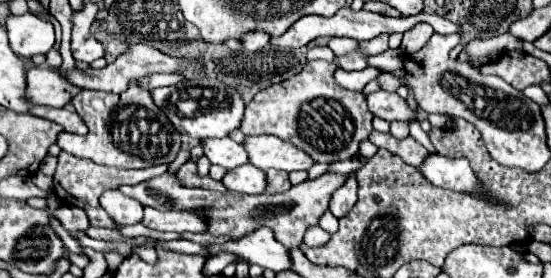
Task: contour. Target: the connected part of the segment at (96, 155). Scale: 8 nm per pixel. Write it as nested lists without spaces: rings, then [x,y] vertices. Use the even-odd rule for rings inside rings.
[[[132,81],[130,87],[118,95],[80,89],[78,97],[72,99],[72,105],[90,131],[86,135],[72,135],[66,131],[58,133],[56,145],[66,153],[92,159],[100,165],[144,169],[158,163],[170,163],[180,151],[180,133],[172,127],[162,109],[154,105],[150,91],[140,89],[136,81]]]

